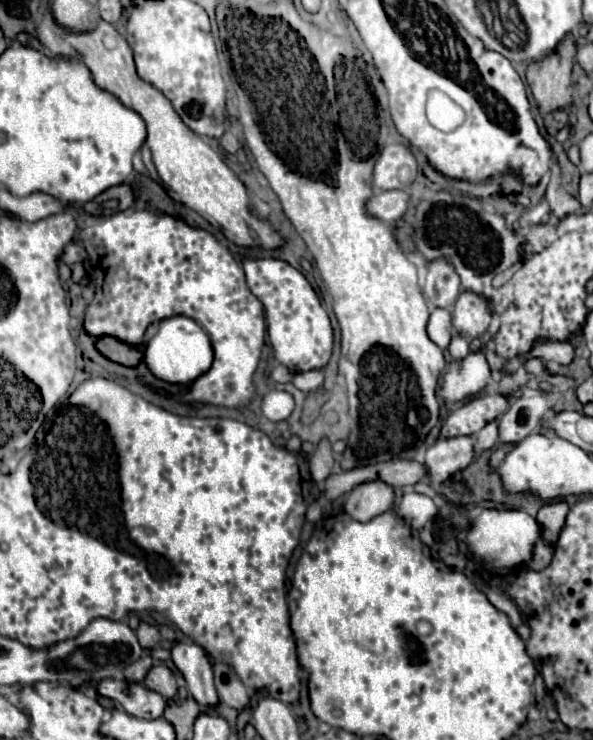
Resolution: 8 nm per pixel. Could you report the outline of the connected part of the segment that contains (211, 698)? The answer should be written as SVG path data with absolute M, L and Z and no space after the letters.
M176 643L172 647L172 661L184 675L190 695L200 705L218 703L210 655L196 643Z

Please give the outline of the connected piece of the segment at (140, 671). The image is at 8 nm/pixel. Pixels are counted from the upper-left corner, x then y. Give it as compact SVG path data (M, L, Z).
M144 655L144 657L140 657L140 661L132 663L132 665L124 671L124 677L126 677L128 683L132 683L132 681L140 683L140 681L144 681L144 677L148 675L150 669L152 669L152 657L150 657L150 655Z

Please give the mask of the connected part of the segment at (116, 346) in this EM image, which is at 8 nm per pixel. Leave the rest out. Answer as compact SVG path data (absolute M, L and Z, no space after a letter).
M102 337L102 339L98 339L96 347L108 359L112 359L116 363L122 363L122 365L128 365L128 367L136 367L138 361L142 359L142 349L140 347L124 345L118 339L114 339L114 337Z

